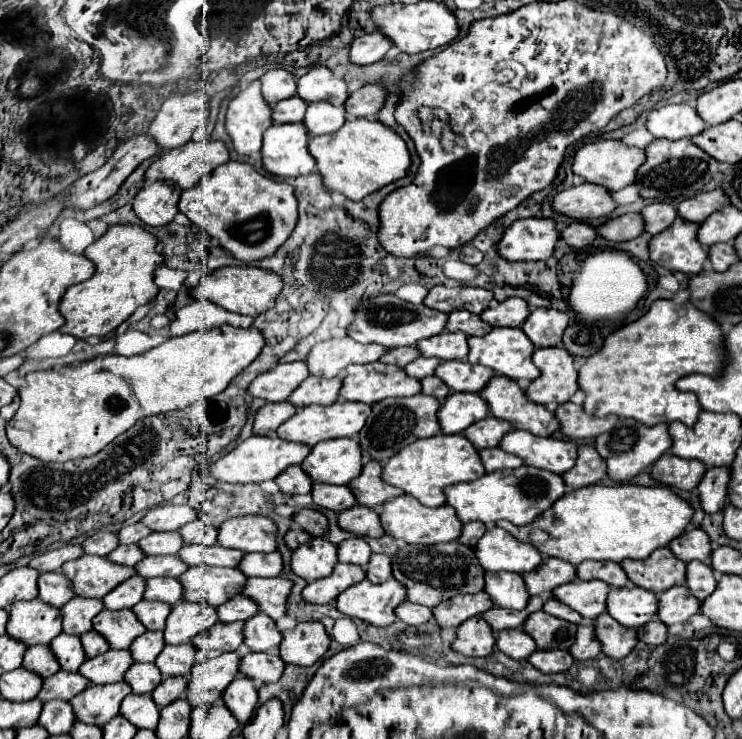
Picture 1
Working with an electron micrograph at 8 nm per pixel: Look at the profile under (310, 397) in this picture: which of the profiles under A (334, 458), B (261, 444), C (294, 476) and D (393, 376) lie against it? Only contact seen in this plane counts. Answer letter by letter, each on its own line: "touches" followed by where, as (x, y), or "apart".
A: apart
B: apart
C: apart
D: touches (339, 388)

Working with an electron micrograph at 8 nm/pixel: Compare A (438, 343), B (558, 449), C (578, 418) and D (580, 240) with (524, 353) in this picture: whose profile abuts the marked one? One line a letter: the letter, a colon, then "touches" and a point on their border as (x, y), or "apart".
A: touches (468, 348)
B: apart
C: apart
D: apart

